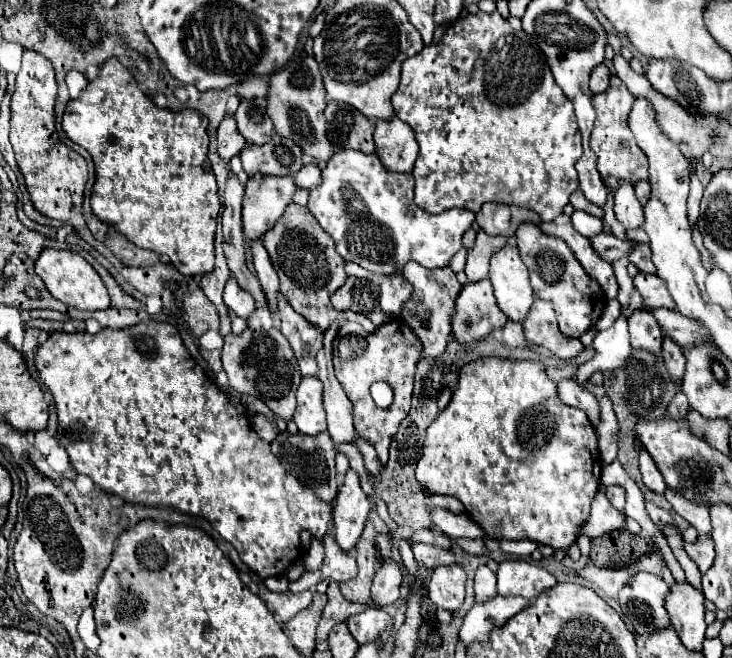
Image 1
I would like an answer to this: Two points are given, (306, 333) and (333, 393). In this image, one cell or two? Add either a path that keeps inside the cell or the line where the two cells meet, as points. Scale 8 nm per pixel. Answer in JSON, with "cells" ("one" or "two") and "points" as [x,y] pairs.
{"cells":"two","points":[[316,376],[318,371],[316,356],[317,353],[320,352],[321,347],[323,346],[324,332]]}

